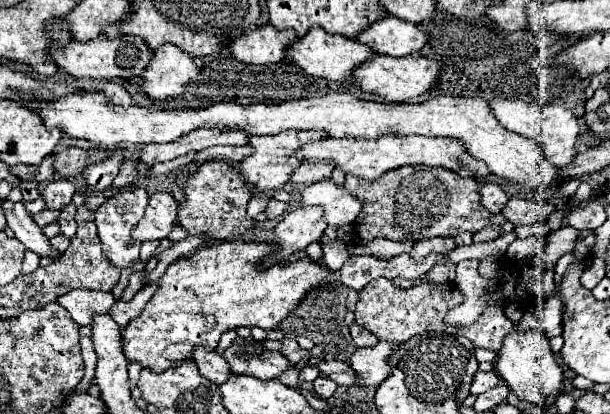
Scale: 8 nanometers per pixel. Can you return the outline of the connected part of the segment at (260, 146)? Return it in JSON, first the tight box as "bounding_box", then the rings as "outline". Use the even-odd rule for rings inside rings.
{"bounding_box":[241,129,329,191],"outline":[[[289,129],[281,135],[267,135],[267,137],[251,137],[249,145],[253,145],[253,155],[241,161],[241,175],[247,183],[251,183],[257,191],[275,191],[281,189],[291,173],[301,165],[301,161],[297,161],[295,153],[297,149],[301,149],[301,145],[315,141],[315,139],[325,139],[329,137],[327,133],[313,133],[313,131],[297,131],[297,129]]]}

